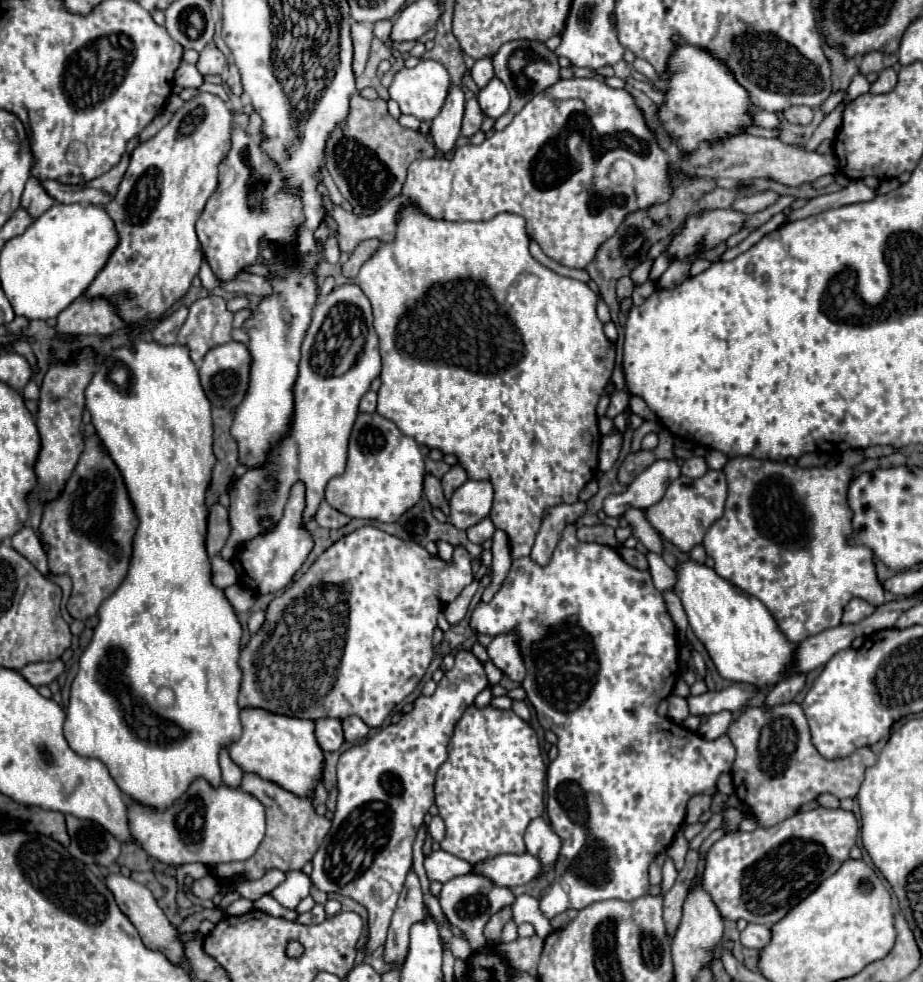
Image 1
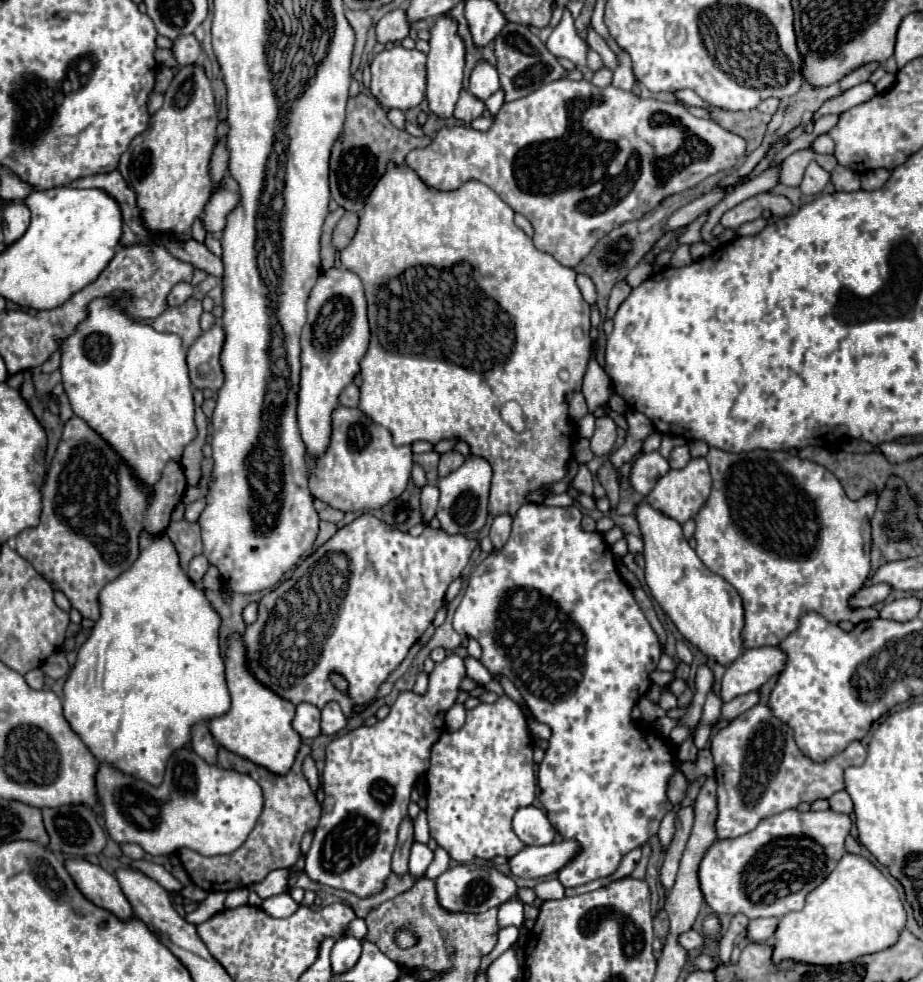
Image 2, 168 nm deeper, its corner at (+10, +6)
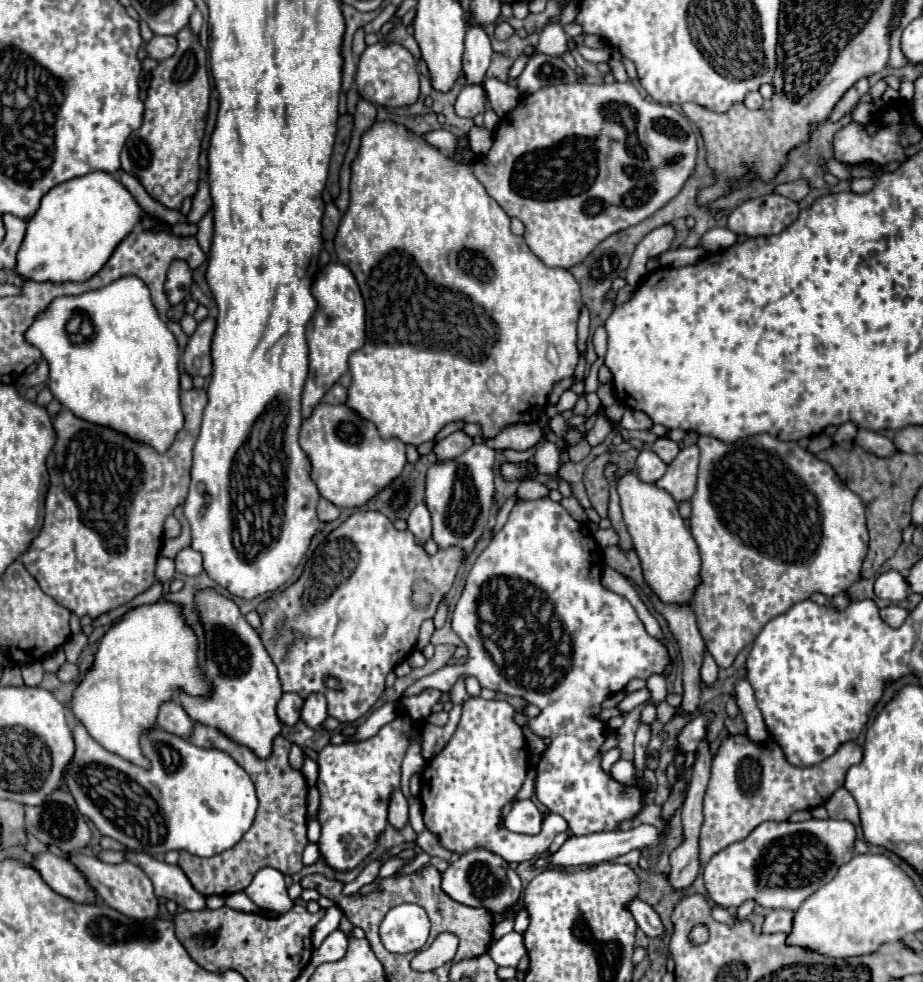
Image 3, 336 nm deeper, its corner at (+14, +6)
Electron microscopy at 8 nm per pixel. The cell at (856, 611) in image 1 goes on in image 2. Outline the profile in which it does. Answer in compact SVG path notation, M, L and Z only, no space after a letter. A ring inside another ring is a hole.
M878 583L878 585L872 585L872 587L864 587L850 597L850 605L852 607L872 607L874 603L886 601L890 591L892 591L892 587L888 583Z

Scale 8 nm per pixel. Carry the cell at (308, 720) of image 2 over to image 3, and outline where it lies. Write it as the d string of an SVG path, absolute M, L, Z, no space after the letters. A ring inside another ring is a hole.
M284 693L276 711L278 711L278 719L288 725L294 727L300 721L300 711L302 711L304 699L298 693Z

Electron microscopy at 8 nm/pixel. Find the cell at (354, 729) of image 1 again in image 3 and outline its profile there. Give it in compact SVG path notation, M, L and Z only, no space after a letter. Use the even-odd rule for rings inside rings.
M314 693L312 697L308 697L308 699L304 701L302 721L304 721L310 729L314 729L314 731L322 731L326 719L328 719L326 697L324 697L322 693Z

